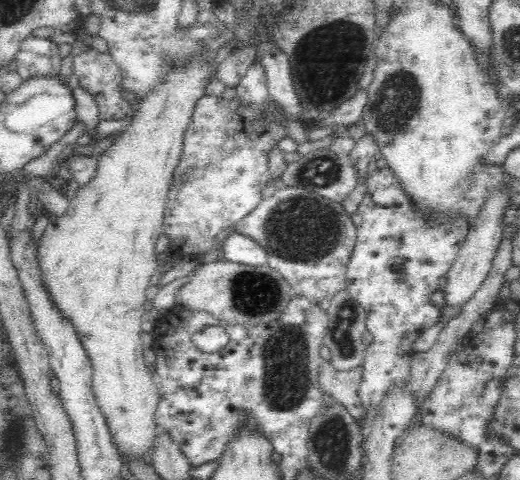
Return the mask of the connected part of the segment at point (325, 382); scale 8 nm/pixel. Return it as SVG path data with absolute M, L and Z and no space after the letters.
M324 358L321 359L319 371L320 384L326 390L326 394L342 403L342 406L346 407L346 411L357 421L364 420L366 418L366 410L364 410L362 401L357 393L364 367L358 365L350 370L338 372Z

